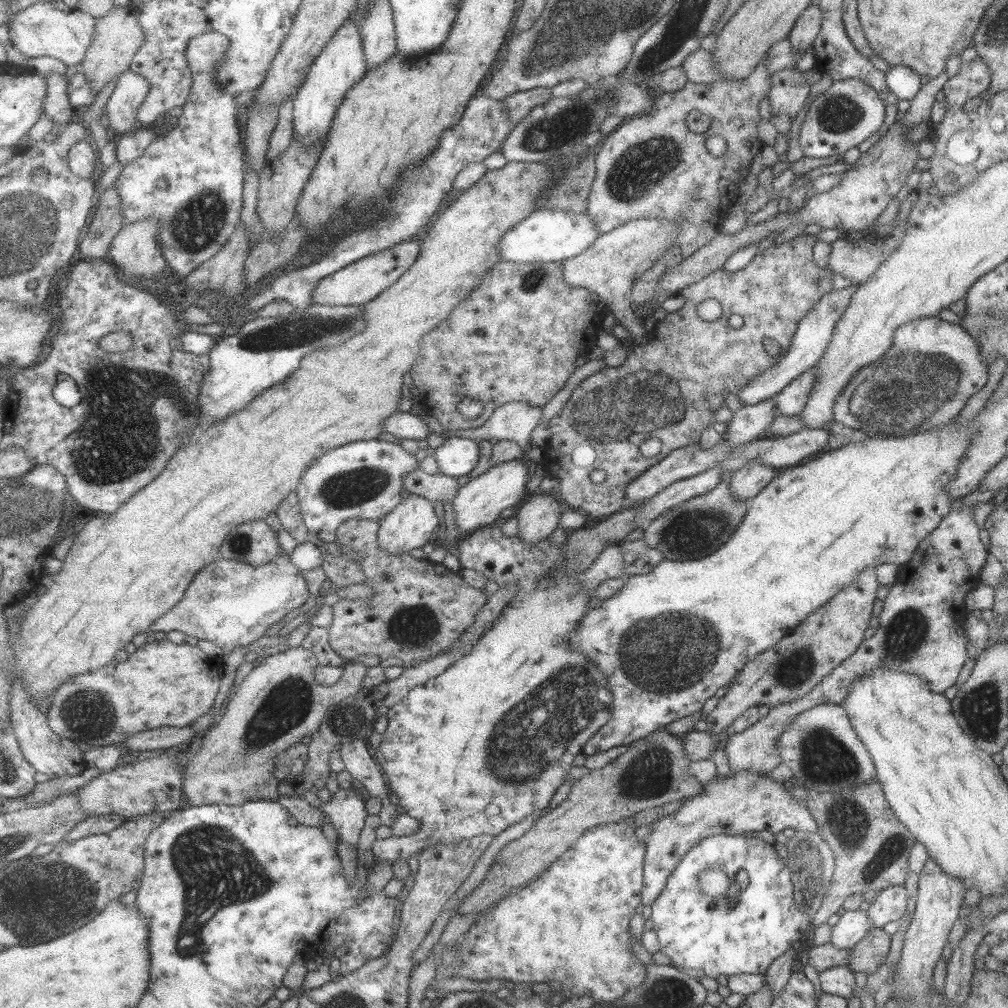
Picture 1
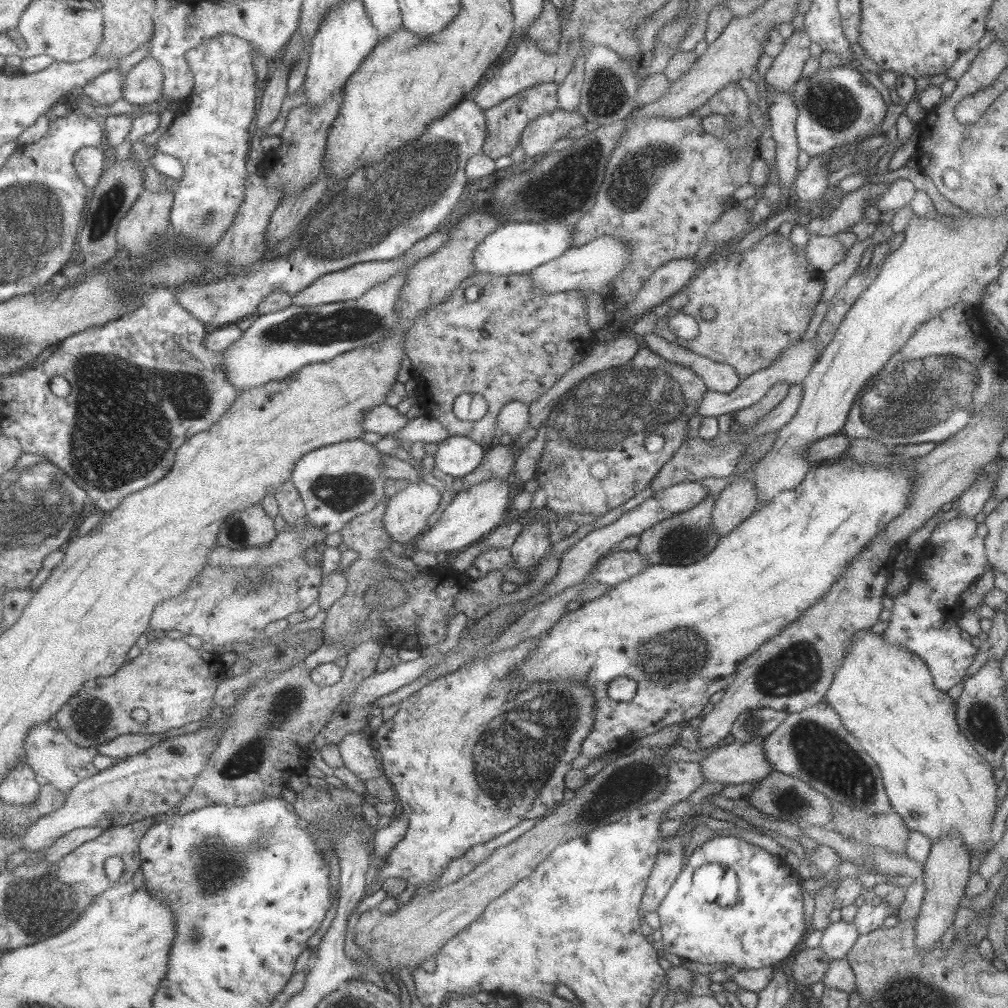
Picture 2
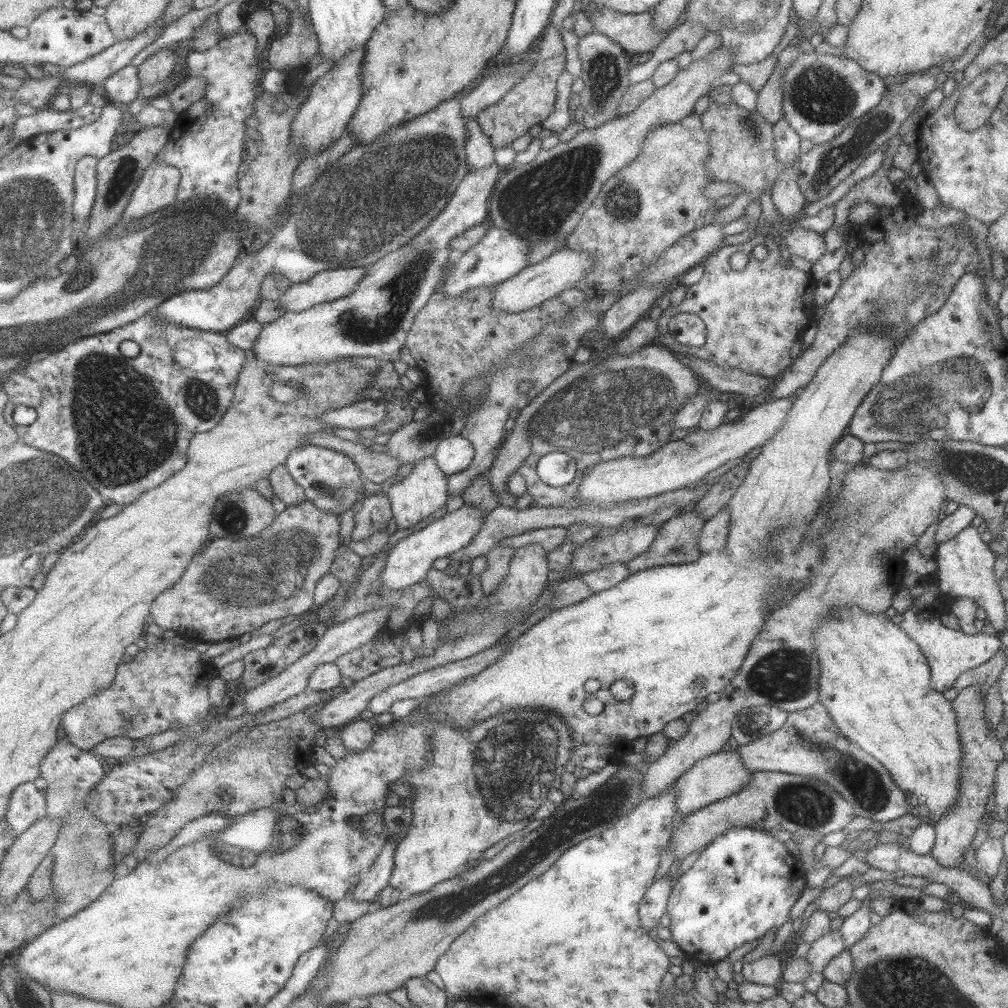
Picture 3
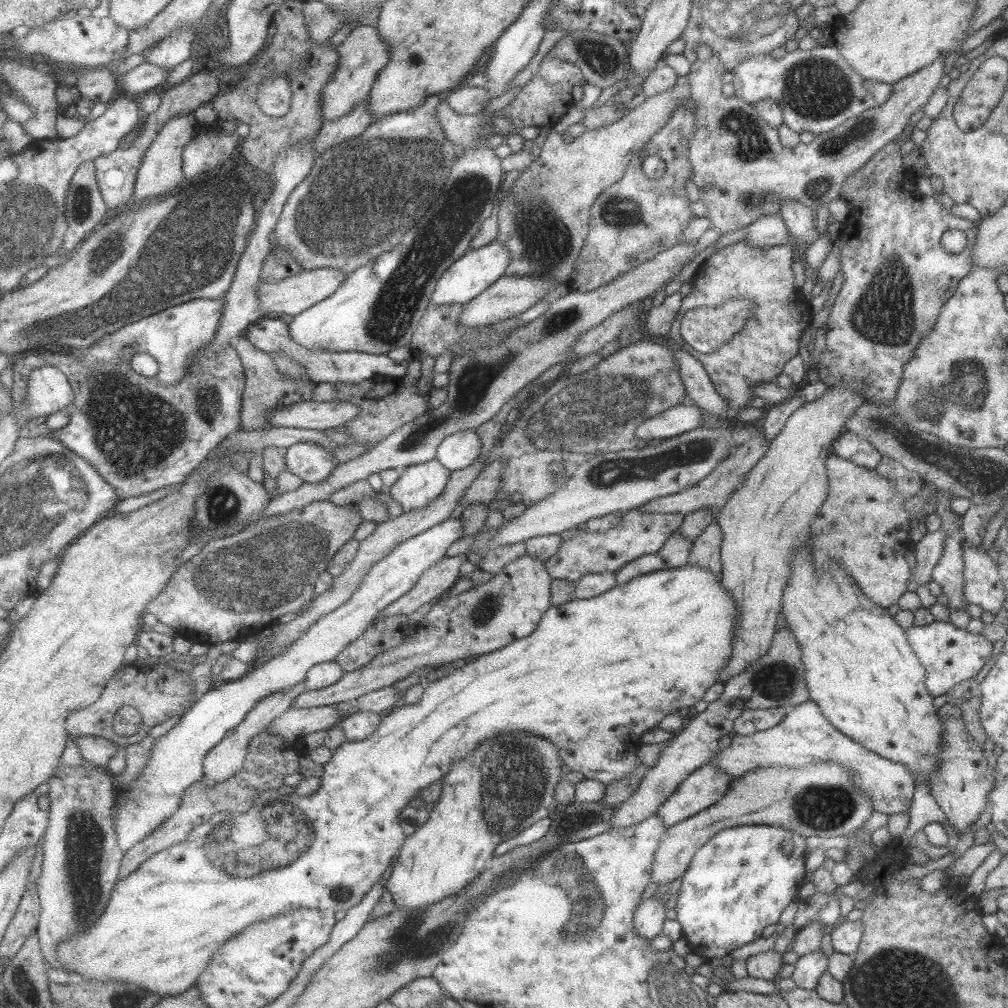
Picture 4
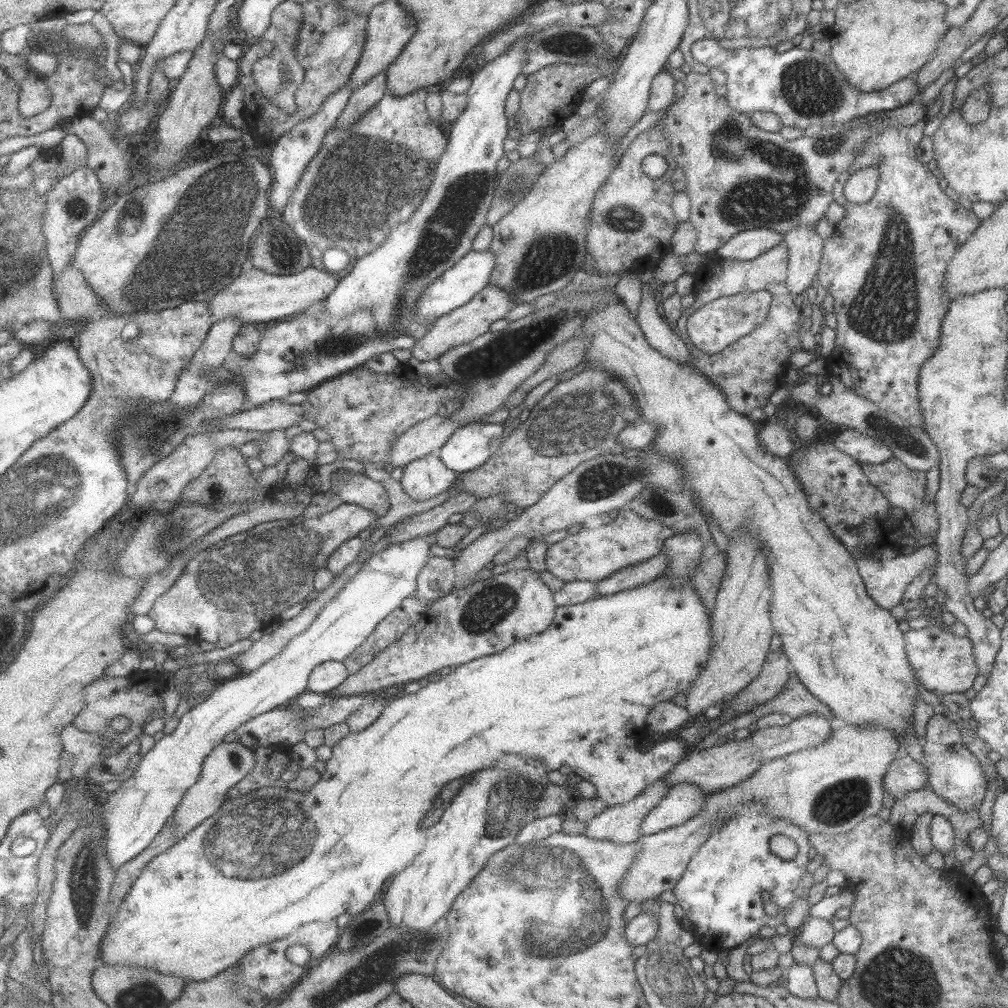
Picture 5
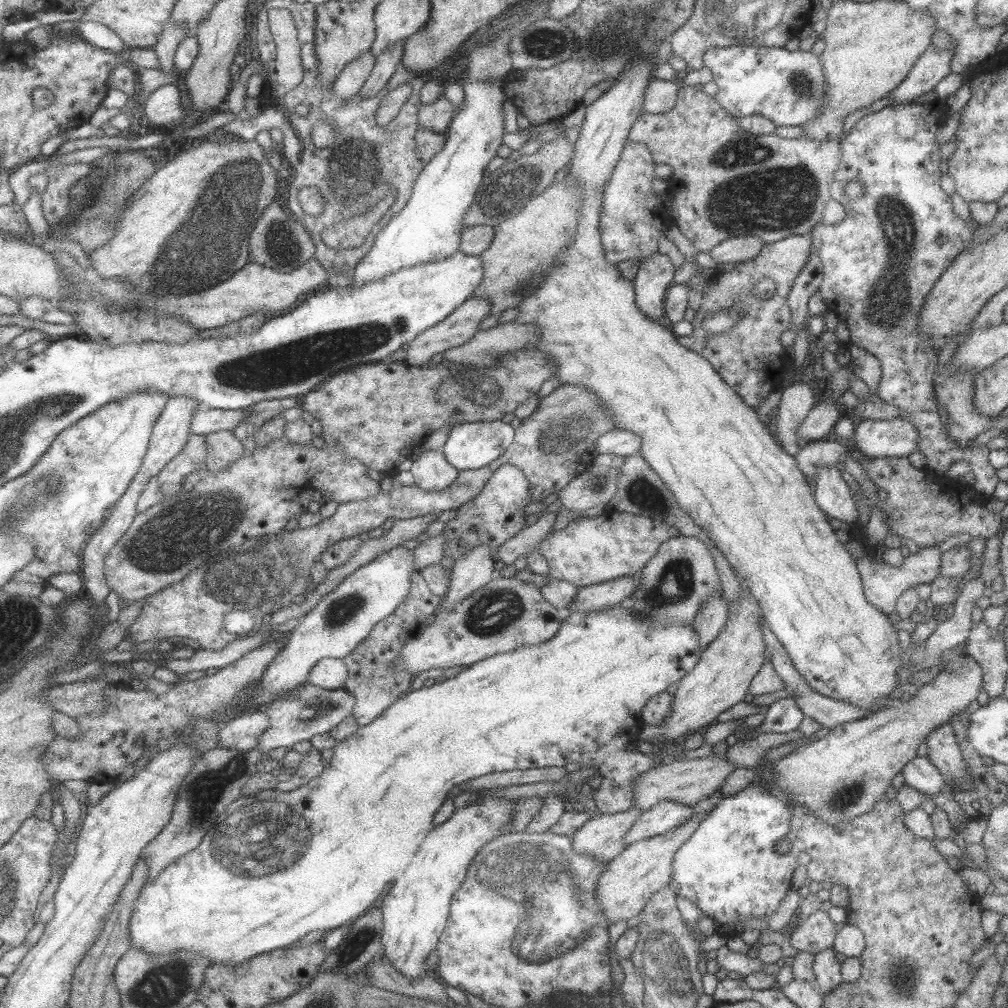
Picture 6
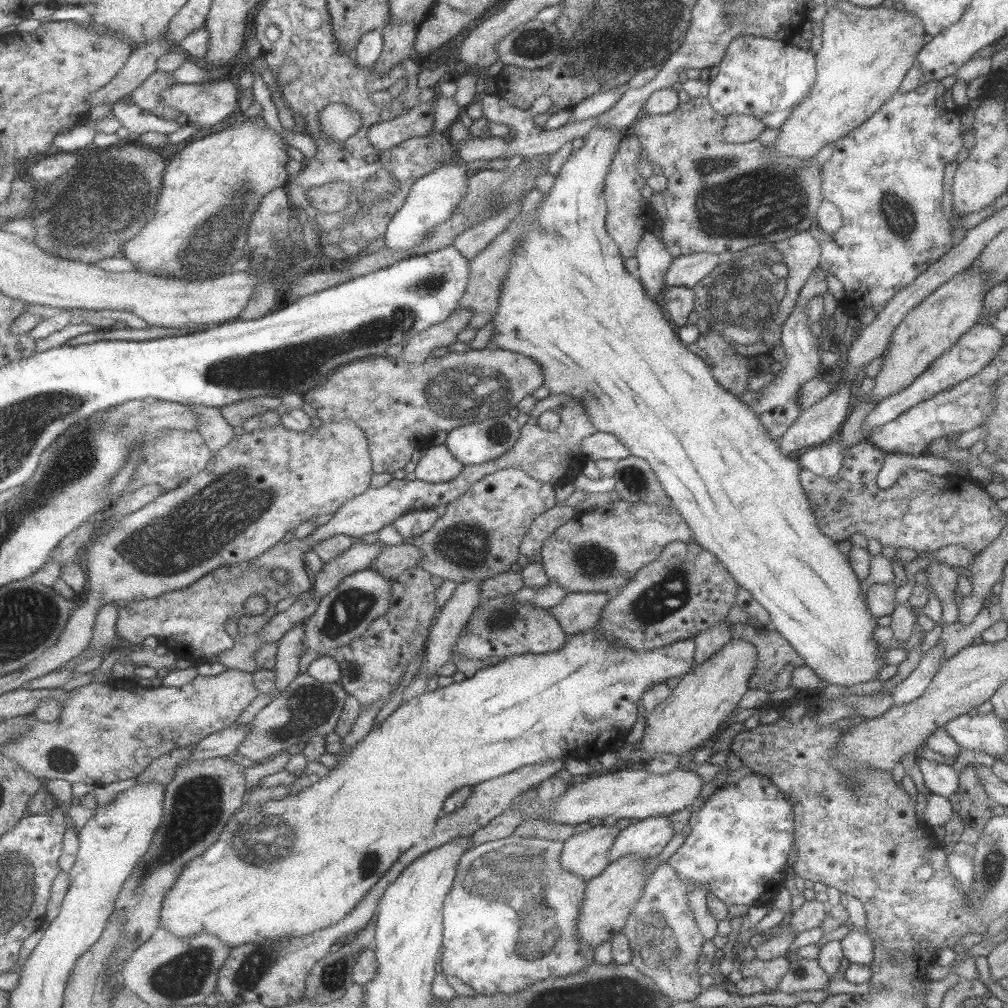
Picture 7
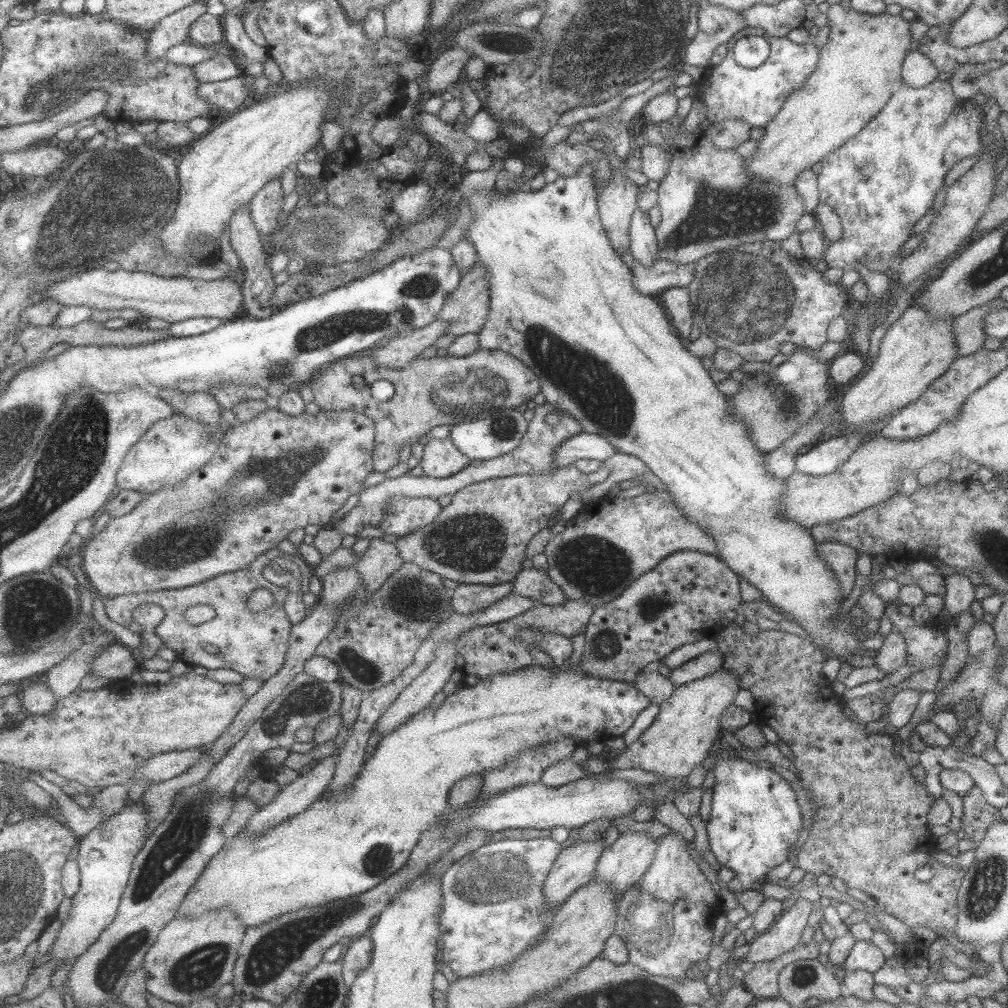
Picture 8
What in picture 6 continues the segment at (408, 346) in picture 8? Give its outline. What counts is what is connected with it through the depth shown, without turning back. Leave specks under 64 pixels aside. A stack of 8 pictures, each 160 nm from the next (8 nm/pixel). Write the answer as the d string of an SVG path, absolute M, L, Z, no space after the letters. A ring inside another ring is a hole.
M473 295L453 312L453 314L450 314L443 320L442 323L428 328L425 332L422 332L417 339L410 343L408 351L406 352L406 362L415 367L424 367L428 364L429 360L433 358L434 354L442 354L446 350L463 346L478 334L481 322L492 314L492 310L494 310L494 306L489 297Z

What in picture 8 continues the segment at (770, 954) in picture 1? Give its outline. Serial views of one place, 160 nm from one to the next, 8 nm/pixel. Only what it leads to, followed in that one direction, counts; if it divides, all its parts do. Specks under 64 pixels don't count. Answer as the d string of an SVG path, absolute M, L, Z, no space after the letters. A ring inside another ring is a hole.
M732 749L717 751L717 764L714 772L713 795L707 822L704 822L709 844L708 850L715 856L720 868L726 868L735 873L735 878L729 880L725 887L735 895L735 892L757 889L765 882L764 877L771 869L787 860L787 848L796 841L801 829L801 813L795 803L795 795L776 770L756 767L741 759L733 759Z

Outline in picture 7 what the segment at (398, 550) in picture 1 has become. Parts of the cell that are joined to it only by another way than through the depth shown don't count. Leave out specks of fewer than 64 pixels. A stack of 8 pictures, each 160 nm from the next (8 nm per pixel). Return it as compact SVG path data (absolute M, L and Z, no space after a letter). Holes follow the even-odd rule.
M428 445L416 468L416 479L429 483L451 482L457 479L465 465L457 461L447 445Z

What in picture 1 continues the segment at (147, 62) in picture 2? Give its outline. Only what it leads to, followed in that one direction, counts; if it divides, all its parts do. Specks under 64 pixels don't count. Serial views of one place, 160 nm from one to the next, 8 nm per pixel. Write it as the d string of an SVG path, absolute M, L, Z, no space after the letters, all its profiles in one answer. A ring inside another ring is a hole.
M128 70L120 76L116 89L109 99L105 122L119 136L131 134L140 124L138 112L150 93L151 84L140 74Z

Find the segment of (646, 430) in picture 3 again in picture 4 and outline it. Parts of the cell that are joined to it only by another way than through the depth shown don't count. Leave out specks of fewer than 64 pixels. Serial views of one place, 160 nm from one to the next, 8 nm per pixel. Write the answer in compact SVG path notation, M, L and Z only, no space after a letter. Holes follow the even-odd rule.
M742 238L738 242L718 248L689 276L693 283L692 291L682 298L666 338L676 348L685 348L704 366L713 390L727 402L723 416L729 420L735 418L740 410L749 408L749 401L755 398L755 383L774 382L787 360L797 354L802 328L810 327L813 315L811 305L793 285L791 263L795 258L792 246L759 248ZM737 298L750 300L754 304L754 311L752 317L747 317L743 326L728 341L711 354L701 354L687 346L678 331L678 322L684 312L699 306L713 308ZM651 339L618 348L583 373L559 375L526 404L514 429L502 438L498 451L498 457L503 460L502 497L508 499L516 492L521 494L526 507L535 506L535 503L564 486L575 469L594 455L646 447L648 441L635 438L635 429L659 412L681 405L685 398L678 366L671 351ZM551 464L561 464L563 473L551 473Z

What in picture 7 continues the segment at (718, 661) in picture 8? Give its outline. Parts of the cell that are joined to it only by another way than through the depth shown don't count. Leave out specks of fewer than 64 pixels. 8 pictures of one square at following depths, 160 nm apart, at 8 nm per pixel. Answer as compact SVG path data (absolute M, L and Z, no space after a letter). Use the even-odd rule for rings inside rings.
M719 621L698 632L692 639L695 650L691 670L730 641L730 623Z

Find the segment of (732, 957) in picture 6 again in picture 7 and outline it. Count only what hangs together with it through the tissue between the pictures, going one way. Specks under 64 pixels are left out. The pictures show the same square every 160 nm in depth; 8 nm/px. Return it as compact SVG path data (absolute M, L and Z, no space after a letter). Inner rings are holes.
M755 957L750 962L741 962L739 969L743 977L760 978L766 990L773 991L776 990L776 986L788 967L789 961L783 957L767 961L759 960Z

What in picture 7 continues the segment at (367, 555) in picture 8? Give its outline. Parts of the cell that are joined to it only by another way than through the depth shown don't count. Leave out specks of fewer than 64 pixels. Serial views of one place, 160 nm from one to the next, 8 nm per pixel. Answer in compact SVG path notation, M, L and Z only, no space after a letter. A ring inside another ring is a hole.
M401 543L396 546L384 546L384 551L375 560L371 568L378 570L390 579L397 579L411 567L419 567L423 560L421 548Z

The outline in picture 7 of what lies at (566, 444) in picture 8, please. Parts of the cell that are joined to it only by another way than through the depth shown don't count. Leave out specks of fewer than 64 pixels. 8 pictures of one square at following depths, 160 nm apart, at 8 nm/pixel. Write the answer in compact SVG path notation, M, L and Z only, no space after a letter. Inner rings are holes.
M595 432L582 441L582 449L587 454L587 460L609 460L617 462L629 455L628 448L621 444L615 436L605 432Z

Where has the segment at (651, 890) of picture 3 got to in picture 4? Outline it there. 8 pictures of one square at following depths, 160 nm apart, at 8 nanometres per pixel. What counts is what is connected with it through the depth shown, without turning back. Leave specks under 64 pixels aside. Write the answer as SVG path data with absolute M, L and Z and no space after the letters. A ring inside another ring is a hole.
M659 896L641 899L633 914L633 932L645 940L655 938L661 933L666 910Z

